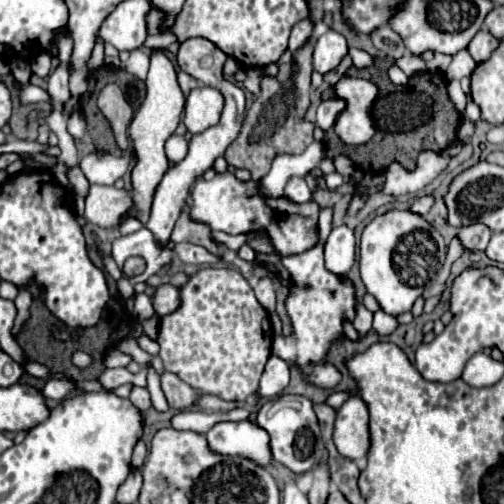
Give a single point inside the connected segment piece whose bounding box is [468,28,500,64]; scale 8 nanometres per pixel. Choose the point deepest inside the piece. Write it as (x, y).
(481, 48)

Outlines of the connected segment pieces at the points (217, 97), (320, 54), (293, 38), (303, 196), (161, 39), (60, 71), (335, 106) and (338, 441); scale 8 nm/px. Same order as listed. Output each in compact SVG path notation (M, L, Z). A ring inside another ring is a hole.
M198 86L190 90L184 108L184 124L190 134L200 134L210 126L216 126L224 108L224 98L216 88Z
M334 30L324 32L314 46L314 70L318 70L320 74L334 70L340 64L340 60L346 56L346 52L348 44L342 34Z
M300 20L298 24L294 24L294 28L290 30L290 40L288 40L288 50L294 52L300 46L304 46L304 42L310 38L310 34L314 32L314 26L310 20Z
M292 177L284 189L284 197L296 203L308 202L313 199L313 194L302 177ZM292 186L300 186L292 190Z
M172 33L148 35L143 45L149 50L164 49L172 54L177 54L180 47L176 36Z
M58 66L58 68L48 76L48 96L50 96L50 104L56 106L56 108L62 108L62 106L70 100L66 66Z
M326 100L326 102L320 102L318 106L318 116L316 116L316 126L320 126L324 132L330 130L336 122L336 116L346 108L346 102L344 100Z
M352 396L336 410L332 440L344 458L358 460L368 454L368 408L358 396Z

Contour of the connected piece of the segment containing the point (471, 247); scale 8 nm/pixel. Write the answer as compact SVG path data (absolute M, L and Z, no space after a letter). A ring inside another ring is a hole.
M472 224L472 226L460 228L456 236L458 236L458 240L460 240L464 250L476 252L476 250L484 250L486 248L492 232L484 224Z

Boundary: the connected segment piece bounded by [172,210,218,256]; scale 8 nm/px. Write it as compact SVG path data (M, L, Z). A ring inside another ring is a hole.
M184 210L174 226L174 232L172 232L172 242L178 244L178 242L190 242L190 244L198 244L198 246L204 246L208 252L216 254L218 256L218 246L216 242L210 238L210 228L204 226L204 224L198 224L198 222L192 222L188 218L188 210Z

